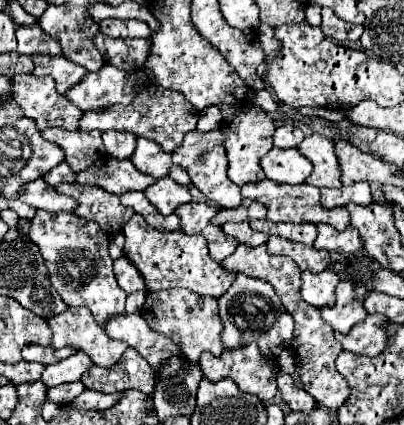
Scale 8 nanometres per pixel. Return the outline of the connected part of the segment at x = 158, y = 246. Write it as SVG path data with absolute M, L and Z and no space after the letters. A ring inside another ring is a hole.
M135 214L125 226L125 258L129 258L137 270L141 272L143 280L147 282L149 292L165 290L165 288L187 288L201 296L219 298L231 286L235 274L221 268L221 264L213 262L207 252L207 242L203 236L189 236L181 230L177 232L159 232L151 228L141 214Z

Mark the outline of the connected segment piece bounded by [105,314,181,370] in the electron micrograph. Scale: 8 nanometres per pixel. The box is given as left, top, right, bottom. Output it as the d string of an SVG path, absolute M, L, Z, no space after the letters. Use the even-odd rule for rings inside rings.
M113 314L113 318L105 322L105 332L109 338L125 340L151 364L153 370L157 370L159 364L169 356L181 354L179 348L169 338L165 338L159 332L153 332L141 314L125 314L125 316Z

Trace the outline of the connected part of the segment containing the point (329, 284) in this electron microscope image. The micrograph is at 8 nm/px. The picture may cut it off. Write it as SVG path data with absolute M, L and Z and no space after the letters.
M323 270L319 274L301 272L301 298L315 308L333 306L337 282L339 276L331 270Z

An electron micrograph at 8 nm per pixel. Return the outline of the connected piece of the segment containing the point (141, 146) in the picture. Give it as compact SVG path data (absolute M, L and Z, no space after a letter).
M137 138L137 146L133 152L131 162L143 172L153 178L163 178L169 176L179 184L189 184L191 178L181 170L181 166L173 166L171 154L163 152L161 146L157 146L153 140Z

